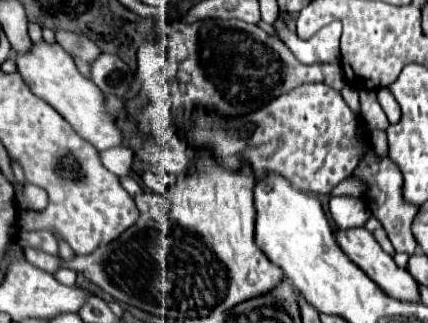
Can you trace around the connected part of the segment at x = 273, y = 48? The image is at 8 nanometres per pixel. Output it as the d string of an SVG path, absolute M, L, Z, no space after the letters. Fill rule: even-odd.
M176 20L160 42L168 48L164 76L172 108L192 110L204 104L224 116L234 116L248 114L302 84L322 82L336 90L346 84L340 64L302 64L282 40L242 20L202 20L196 24Z

